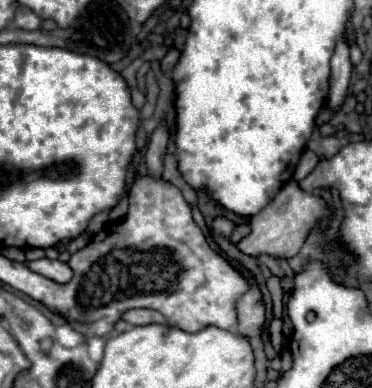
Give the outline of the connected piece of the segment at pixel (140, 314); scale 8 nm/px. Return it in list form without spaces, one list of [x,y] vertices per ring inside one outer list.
[[[136,309],[136,311],[124,311],[122,321],[130,325],[150,325],[150,323],[166,323],[164,315],[152,309]]]

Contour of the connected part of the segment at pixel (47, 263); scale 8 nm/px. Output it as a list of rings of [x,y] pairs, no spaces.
[[[38,259],[38,261],[28,261],[26,263],[34,273],[40,273],[56,283],[68,283],[68,279],[72,279],[72,269],[68,267],[68,263],[62,261],[50,261],[50,259]]]

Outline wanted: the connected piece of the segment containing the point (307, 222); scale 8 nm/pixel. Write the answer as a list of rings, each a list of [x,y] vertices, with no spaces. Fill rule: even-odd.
[[[288,181],[278,195],[274,197],[272,203],[268,203],[268,207],[264,207],[258,215],[252,217],[250,225],[252,231],[248,237],[244,237],[238,243],[238,249],[244,251],[246,255],[260,255],[260,253],[268,253],[268,255],[276,255],[276,257],[294,257],[300,247],[304,245],[308,233],[312,231],[312,227],[328,217],[332,213],[332,209],[326,205],[326,201],[318,195],[310,195],[306,191],[302,191],[298,187],[296,181]],[[290,237],[292,237],[292,249],[290,249]]]

